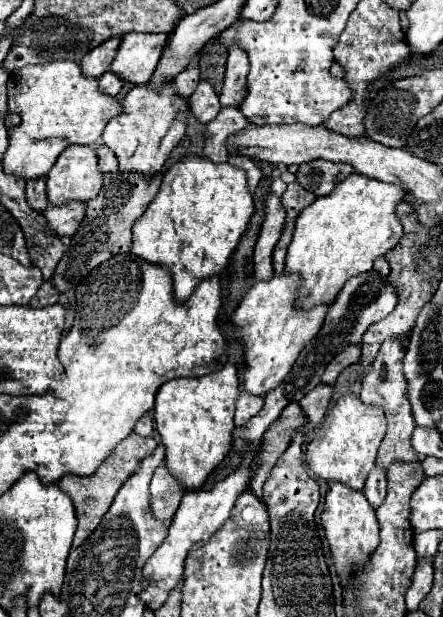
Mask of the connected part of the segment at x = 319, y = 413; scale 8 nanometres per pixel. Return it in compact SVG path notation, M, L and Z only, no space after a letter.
M319 383L313 391L309 391L299 403L307 415L307 425L301 427L299 431L301 433L311 433L325 417L325 411L327 411L327 405L333 397L333 385L323 385Z

